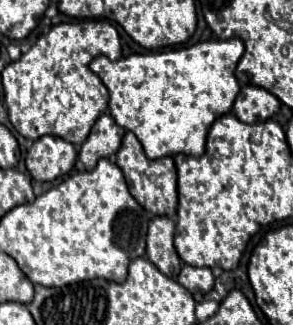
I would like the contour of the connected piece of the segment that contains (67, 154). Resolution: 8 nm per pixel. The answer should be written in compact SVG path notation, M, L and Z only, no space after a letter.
M44 135L26 153L26 169L36 181L54 181L60 175L66 175L76 161L76 149L72 143Z

